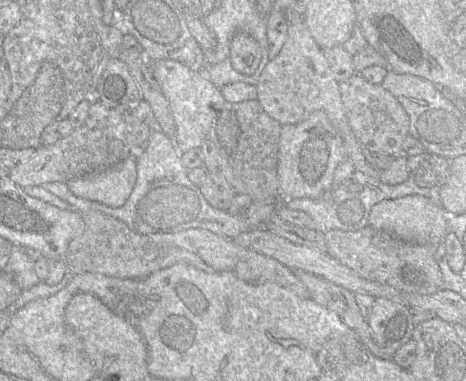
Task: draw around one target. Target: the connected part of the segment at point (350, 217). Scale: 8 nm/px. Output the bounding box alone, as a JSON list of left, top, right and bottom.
[283,158,442,233]

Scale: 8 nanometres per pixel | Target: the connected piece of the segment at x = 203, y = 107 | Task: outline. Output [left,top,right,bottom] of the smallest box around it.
[150,59,225,154]

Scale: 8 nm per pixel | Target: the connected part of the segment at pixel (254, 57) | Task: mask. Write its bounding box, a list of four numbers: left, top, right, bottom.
[229,30,261,75]

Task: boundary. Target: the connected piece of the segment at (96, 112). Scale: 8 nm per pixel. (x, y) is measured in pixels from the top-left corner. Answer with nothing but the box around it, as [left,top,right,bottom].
[9,102,148,189]

